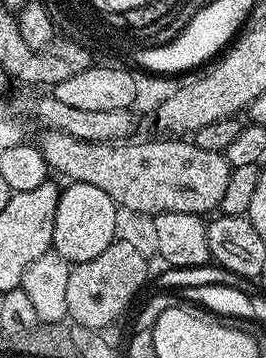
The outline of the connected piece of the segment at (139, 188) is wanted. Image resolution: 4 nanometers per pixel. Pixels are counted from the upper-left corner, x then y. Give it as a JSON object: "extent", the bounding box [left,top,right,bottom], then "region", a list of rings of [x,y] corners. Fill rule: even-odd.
{"extent":[38,130,232,218],"region":[[[44,130],[39,133],[38,151],[40,155],[46,158],[49,169],[53,173],[61,172],[65,176],[65,181],[75,182],[77,184],[89,184],[90,186],[98,186],[98,190],[103,190],[105,194],[110,194],[110,198],[116,203],[117,209],[128,212],[141,212],[145,218],[157,216],[160,212],[177,212],[178,214],[194,214],[195,216],[204,216],[212,214],[219,209],[222,200],[222,194],[226,194],[226,186],[232,177],[232,165],[228,163],[223,152],[211,152],[210,150],[202,150],[197,144],[192,143],[188,138],[164,138],[168,140],[140,140],[137,144],[128,144],[132,142],[109,142],[107,144],[95,144],[94,142],[86,142],[74,138],[65,132],[56,132],[53,130]]]}

